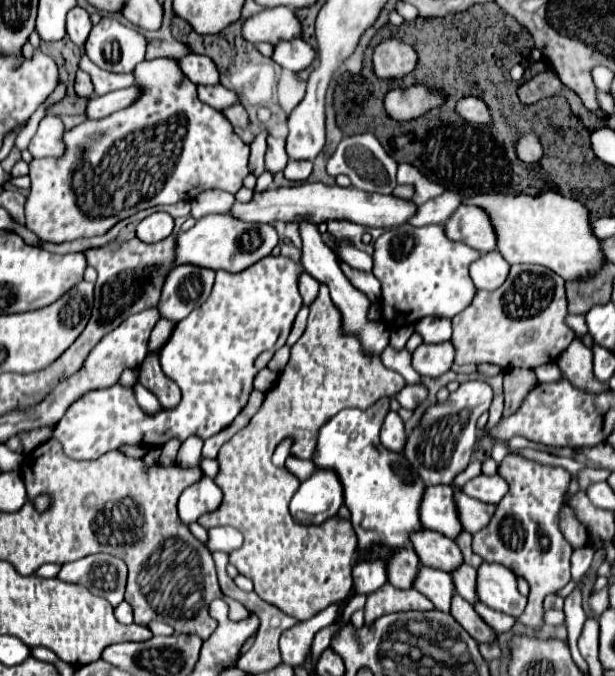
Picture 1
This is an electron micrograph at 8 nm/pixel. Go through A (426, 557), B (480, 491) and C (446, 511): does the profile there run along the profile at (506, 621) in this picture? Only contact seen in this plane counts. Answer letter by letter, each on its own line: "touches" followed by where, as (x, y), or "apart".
A: apart
B: apart
C: apart

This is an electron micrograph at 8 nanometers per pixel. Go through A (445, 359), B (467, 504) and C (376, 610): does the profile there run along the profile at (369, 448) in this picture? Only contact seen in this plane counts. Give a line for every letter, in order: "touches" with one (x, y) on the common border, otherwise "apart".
A: apart
B: apart
C: touches (378, 589)

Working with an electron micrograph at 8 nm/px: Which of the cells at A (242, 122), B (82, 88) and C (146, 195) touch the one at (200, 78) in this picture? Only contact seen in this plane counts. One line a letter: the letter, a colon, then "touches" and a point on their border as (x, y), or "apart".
A: apart
B: apart
C: touches (185, 75)

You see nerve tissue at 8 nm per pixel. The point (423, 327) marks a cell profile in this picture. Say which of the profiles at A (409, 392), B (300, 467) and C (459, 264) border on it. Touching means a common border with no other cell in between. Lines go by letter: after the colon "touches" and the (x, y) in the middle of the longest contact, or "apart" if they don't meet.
A: apart
B: apart
C: touches (431, 316)

